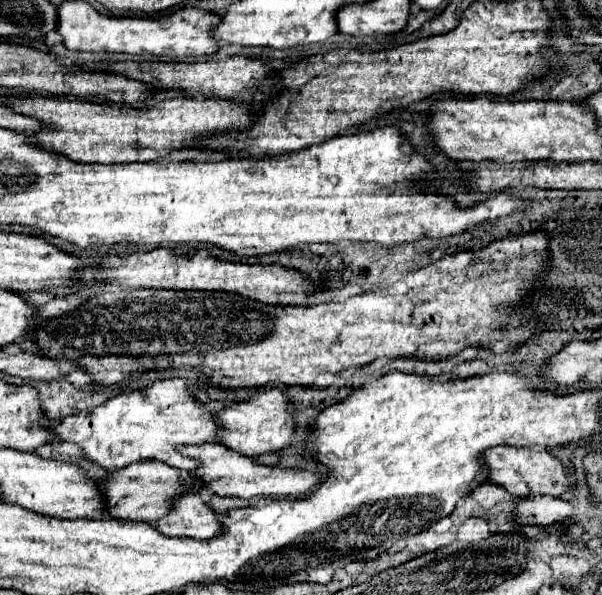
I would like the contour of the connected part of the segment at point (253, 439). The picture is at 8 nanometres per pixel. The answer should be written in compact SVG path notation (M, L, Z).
M277 388L255 392L237 404L225 406L223 410L219 410L215 414L219 432L213 442L221 444L237 454L243 454L243 456L259 456L259 454L283 450L291 444L293 432L295 432L293 412L289 408L291 408L289 400Z

